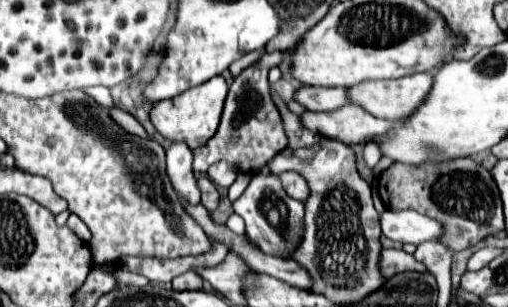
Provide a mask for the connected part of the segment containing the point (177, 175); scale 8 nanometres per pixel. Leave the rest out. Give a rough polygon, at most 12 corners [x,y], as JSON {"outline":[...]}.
{"outline":[[184,142],[166,148],[174,190],[198,204],[200,188],[192,174],[192,150]]}

